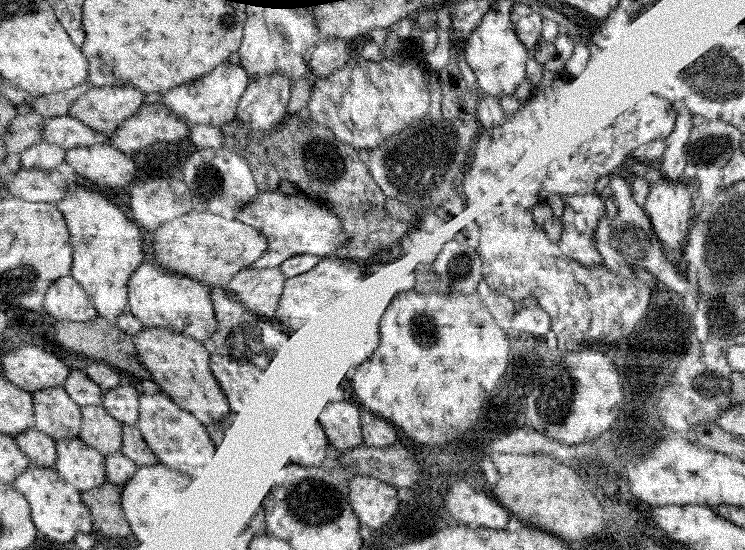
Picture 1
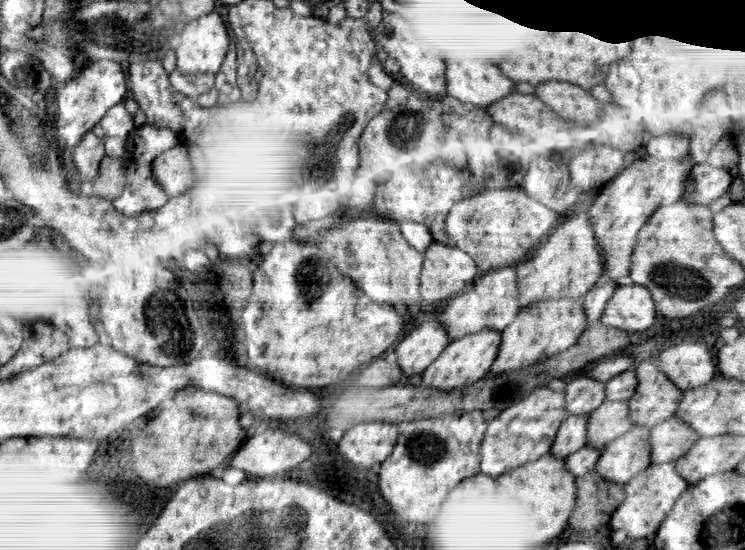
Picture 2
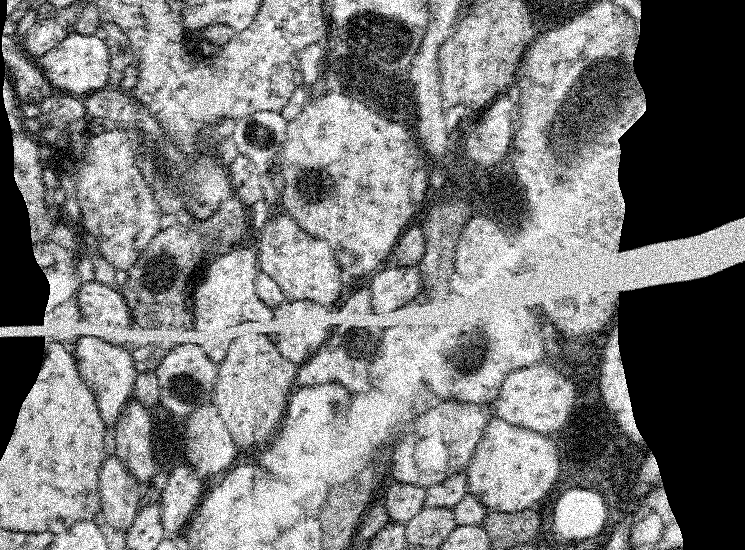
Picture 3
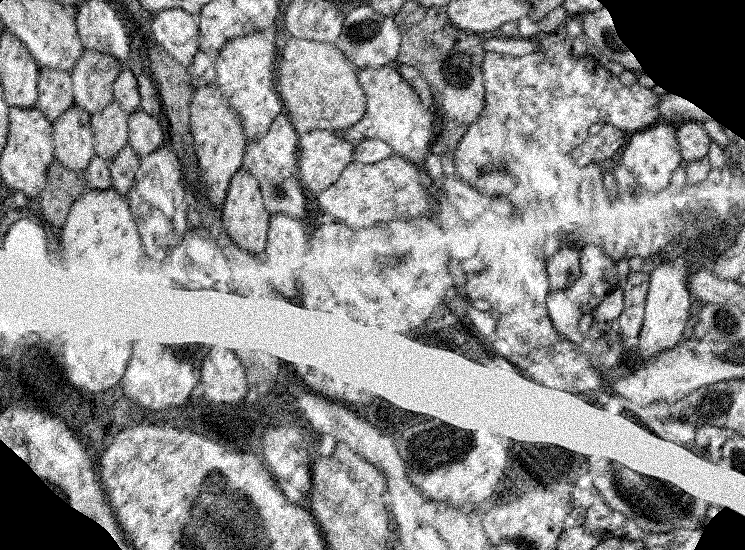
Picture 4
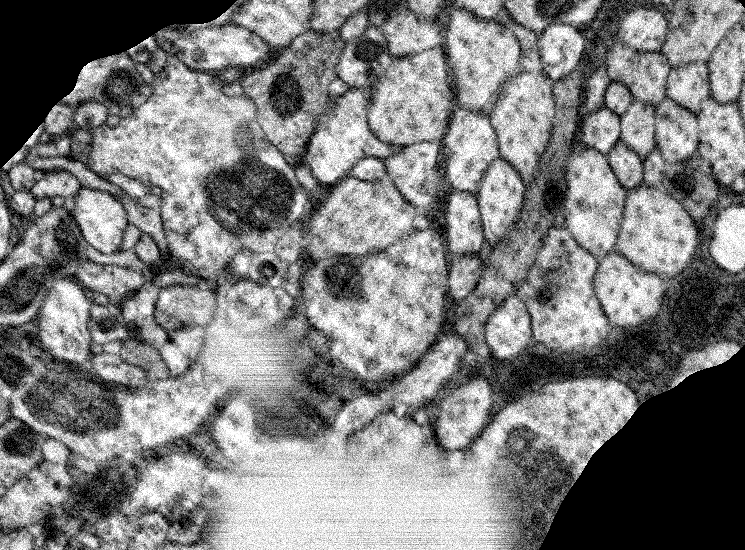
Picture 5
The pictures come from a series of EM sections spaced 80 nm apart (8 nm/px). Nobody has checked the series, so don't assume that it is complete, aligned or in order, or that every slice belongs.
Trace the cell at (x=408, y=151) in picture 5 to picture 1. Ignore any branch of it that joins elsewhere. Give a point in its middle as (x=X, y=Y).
(x=258, y=287)

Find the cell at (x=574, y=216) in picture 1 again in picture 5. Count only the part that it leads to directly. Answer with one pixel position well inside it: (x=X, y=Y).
(x=181, y=349)

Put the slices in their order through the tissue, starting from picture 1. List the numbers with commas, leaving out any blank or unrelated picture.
1, 3, 4, 2, 5

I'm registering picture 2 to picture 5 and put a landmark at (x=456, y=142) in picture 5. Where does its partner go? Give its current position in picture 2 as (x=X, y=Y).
(x=488, y=284)

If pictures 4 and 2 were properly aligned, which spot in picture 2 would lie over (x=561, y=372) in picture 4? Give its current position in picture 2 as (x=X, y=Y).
(x=101, y=240)

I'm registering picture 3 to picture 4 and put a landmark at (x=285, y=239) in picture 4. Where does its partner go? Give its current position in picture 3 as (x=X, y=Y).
(x=384, y=294)

